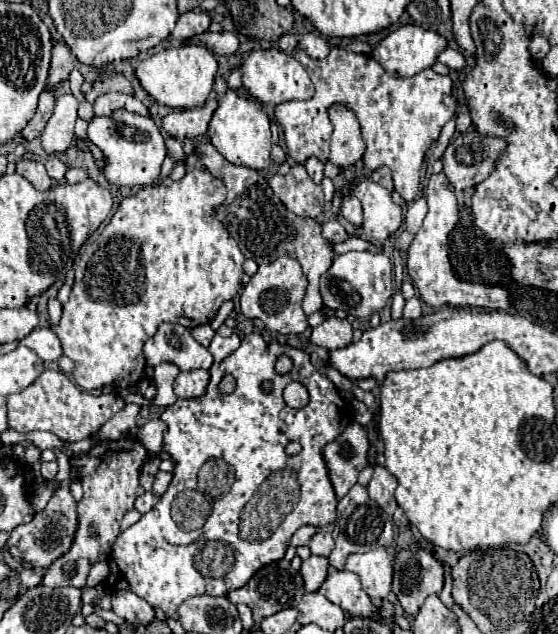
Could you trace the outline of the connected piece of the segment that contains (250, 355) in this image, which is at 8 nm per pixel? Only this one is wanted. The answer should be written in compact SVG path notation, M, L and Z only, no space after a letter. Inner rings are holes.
M259 332L245 334L241 346L223 362L213 364L209 374L211 378L203 398L177 398L175 404L161 412L159 418L167 424L163 450L171 456L173 480L159 502L143 514L139 522L119 534L109 556L111 574L105 580L109 590L133 590L171 618L177 618L177 606L189 596L225 596L245 586L259 568L285 556L291 536L301 526L311 524L323 528L335 522L337 498L323 460L323 448L353 420L349 404L335 384L311 364L307 352L277 342L267 344ZM281 354L287 354L295 362L293 370L285 376L275 372L275 360ZM225 374L235 376L237 388L233 394L223 396L217 386ZM293 380L301 382L311 396L309 404L301 410L293 410L283 402L283 388ZM263 382L273 384L271 392L261 388ZM293 440L299 440L303 450L295 456L287 456L285 446Z

